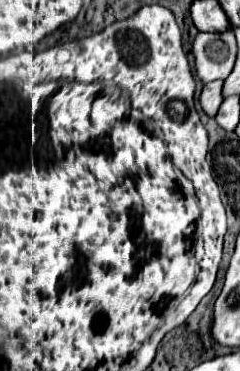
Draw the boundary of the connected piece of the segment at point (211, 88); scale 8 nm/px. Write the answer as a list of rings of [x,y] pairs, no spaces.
[[[220,80],[210,82],[210,84],[204,86],[204,90],[202,90],[202,94],[200,94],[202,110],[204,110],[208,116],[212,116],[212,118],[218,114],[218,108],[220,108],[220,104],[222,104],[222,100],[224,100],[224,96],[222,96],[222,84],[224,84],[224,82],[220,82]]]

